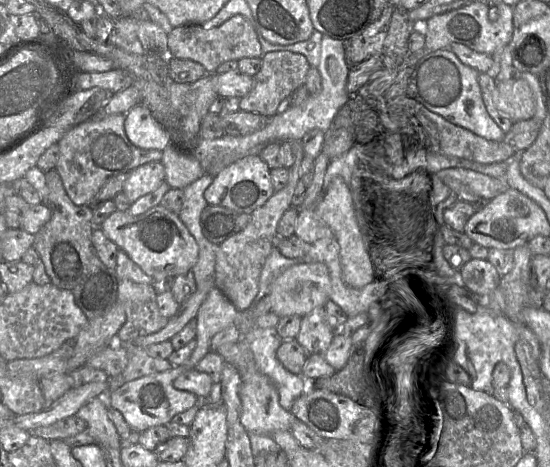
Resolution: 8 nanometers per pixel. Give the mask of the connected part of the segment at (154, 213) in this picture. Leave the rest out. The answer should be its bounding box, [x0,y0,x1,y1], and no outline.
[100,204,198,278]

